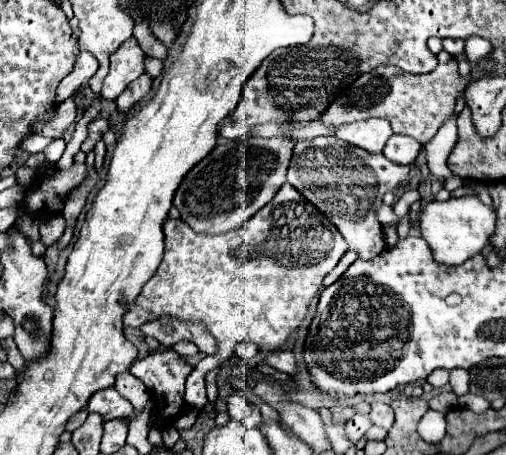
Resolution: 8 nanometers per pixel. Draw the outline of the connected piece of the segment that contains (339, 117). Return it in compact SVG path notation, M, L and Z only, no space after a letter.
M449 60L447 64L439 64L433 72L427 74L409 74L397 66L379 66L367 74L361 74L341 96L337 96L329 108L317 118L317 122L339 126L355 120L369 118L385 118L389 120L393 132L407 134L425 144L431 140L441 122L453 116L457 98L465 90L471 80L483 78L487 72L481 66L475 66L467 78L463 78L457 70L457 60Z

